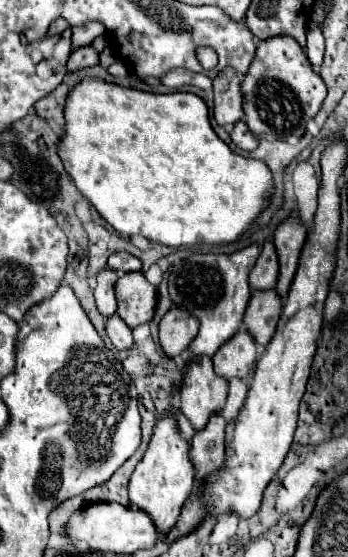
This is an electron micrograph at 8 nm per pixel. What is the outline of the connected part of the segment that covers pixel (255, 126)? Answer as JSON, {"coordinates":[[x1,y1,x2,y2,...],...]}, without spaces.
{"coordinates":[[272,36,260,40,256,56,242,80,242,108,246,124,254,134,272,134,276,138,302,136,308,118,312,118,326,96,324,80,312,70,302,46,292,36]]}

